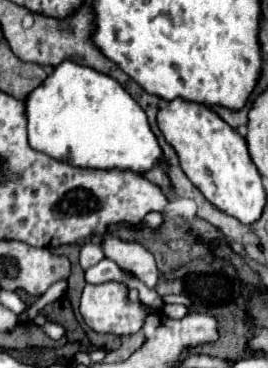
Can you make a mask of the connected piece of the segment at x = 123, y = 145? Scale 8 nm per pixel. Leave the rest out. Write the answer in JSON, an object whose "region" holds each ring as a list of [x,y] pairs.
{"region":[[[63,61],[27,97],[29,145],[53,159],[87,169],[129,169],[147,173],[163,159],[163,149],[151,133],[145,111],[109,75]]]}

